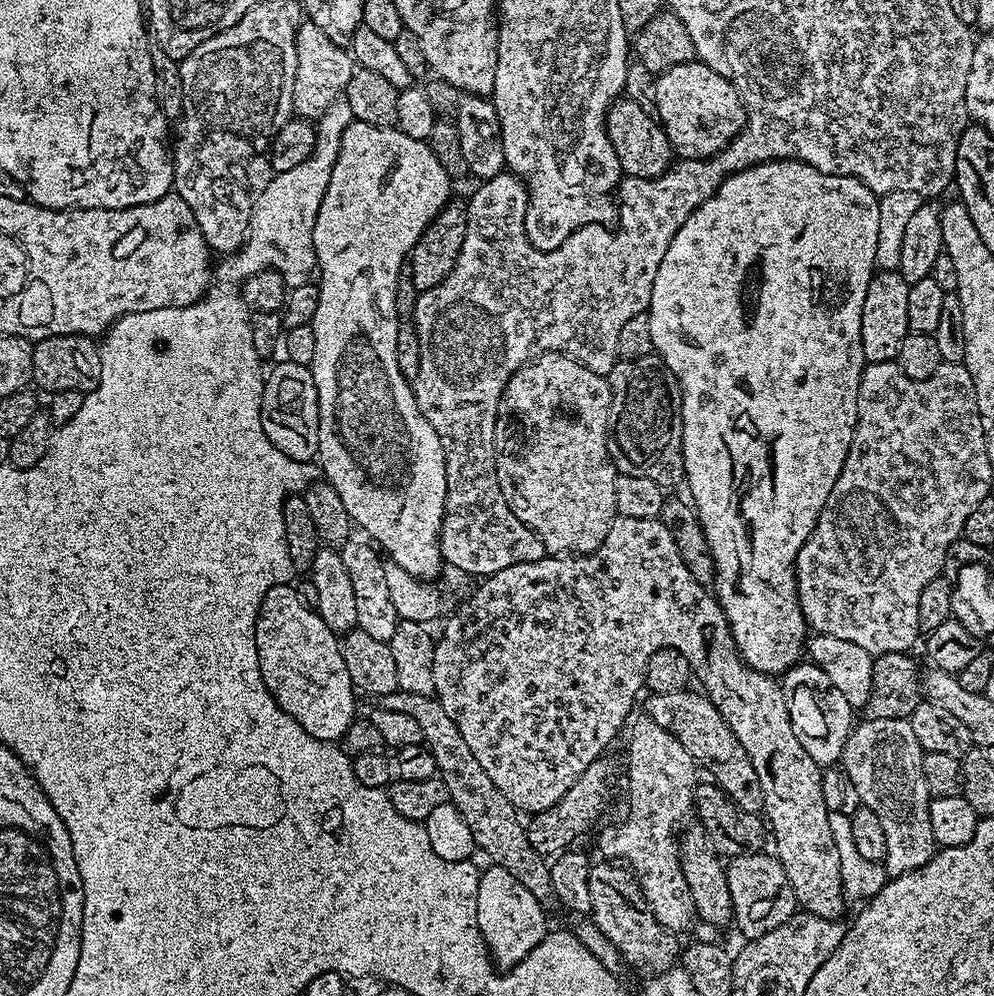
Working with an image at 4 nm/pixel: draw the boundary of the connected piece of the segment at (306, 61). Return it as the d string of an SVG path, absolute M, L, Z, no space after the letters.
M302 22L296 31L296 77L292 110L297 117L317 121L339 96L354 71L354 61L341 45L330 42L326 33L311 22Z

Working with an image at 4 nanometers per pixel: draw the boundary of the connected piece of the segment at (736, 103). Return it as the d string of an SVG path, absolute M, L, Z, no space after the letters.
M699 62L679 64L654 80L655 115L672 144L673 153L685 160L704 160L720 152L744 129L744 98L736 85Z

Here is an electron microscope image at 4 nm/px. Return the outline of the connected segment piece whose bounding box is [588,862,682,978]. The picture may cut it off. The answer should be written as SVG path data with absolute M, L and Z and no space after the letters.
M616 862L593 863L590 867L590 919L597 924L598 929L614 944L618 954L623 958L629 969L641 972L644 976L660 978L671 969L681 955L682 944L677 937L668 932L654 918L647 907L639 903L631 904L624 897L624 892L616 884L629 883L630 872L627 867Z

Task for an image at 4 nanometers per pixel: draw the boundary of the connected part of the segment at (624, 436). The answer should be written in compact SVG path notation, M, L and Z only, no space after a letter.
M653 354L633 360L617 359L606 379L612 391L608 411L608 453L617 473L650 478L650 482L658 482L658 486L665 490L671 490L675 484L683 485L686 477L682 454L682 394L674 374L660 361L659 356Z

